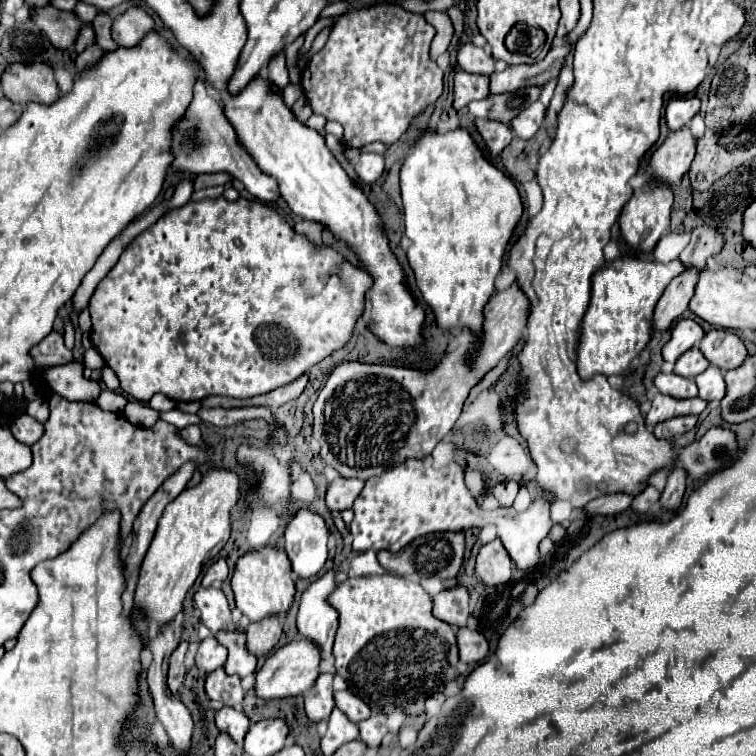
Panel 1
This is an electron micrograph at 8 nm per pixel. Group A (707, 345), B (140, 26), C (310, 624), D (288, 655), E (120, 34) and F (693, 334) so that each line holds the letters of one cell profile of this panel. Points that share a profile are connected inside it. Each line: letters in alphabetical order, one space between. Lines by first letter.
A
B E
C
D
F

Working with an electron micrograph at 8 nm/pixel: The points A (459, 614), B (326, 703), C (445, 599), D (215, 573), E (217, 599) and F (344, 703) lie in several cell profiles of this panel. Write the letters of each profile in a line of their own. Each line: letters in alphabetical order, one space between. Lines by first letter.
A C
B
D
E
F

